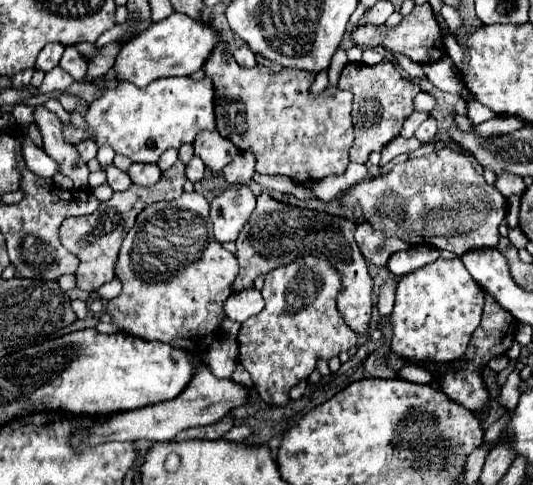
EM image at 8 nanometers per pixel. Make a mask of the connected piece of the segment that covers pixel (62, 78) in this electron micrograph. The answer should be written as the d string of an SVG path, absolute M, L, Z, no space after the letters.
M53 67L47 75L45 75L45 81L43 85L38 88L39 94L51 93L51 91L61 91L61 89L67 89L69 85L73 83L71 75L67 71L63 71L61 67Z

